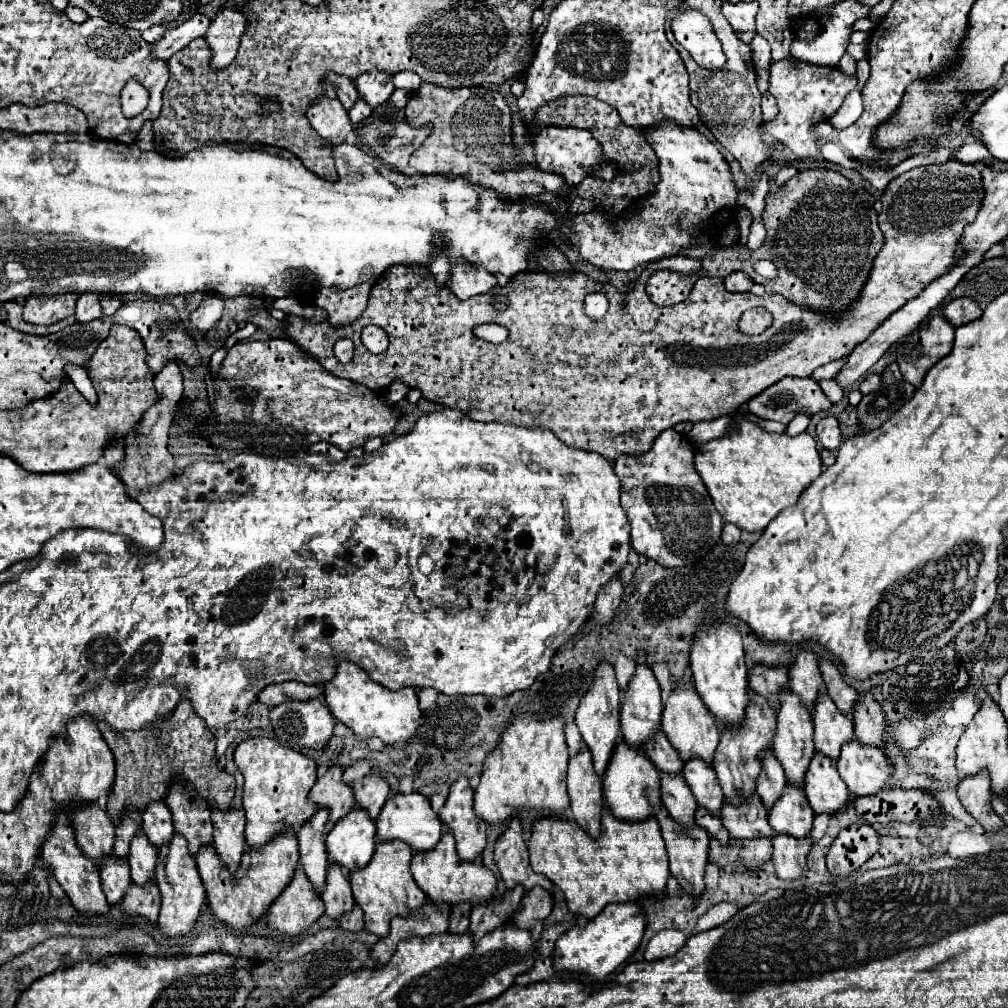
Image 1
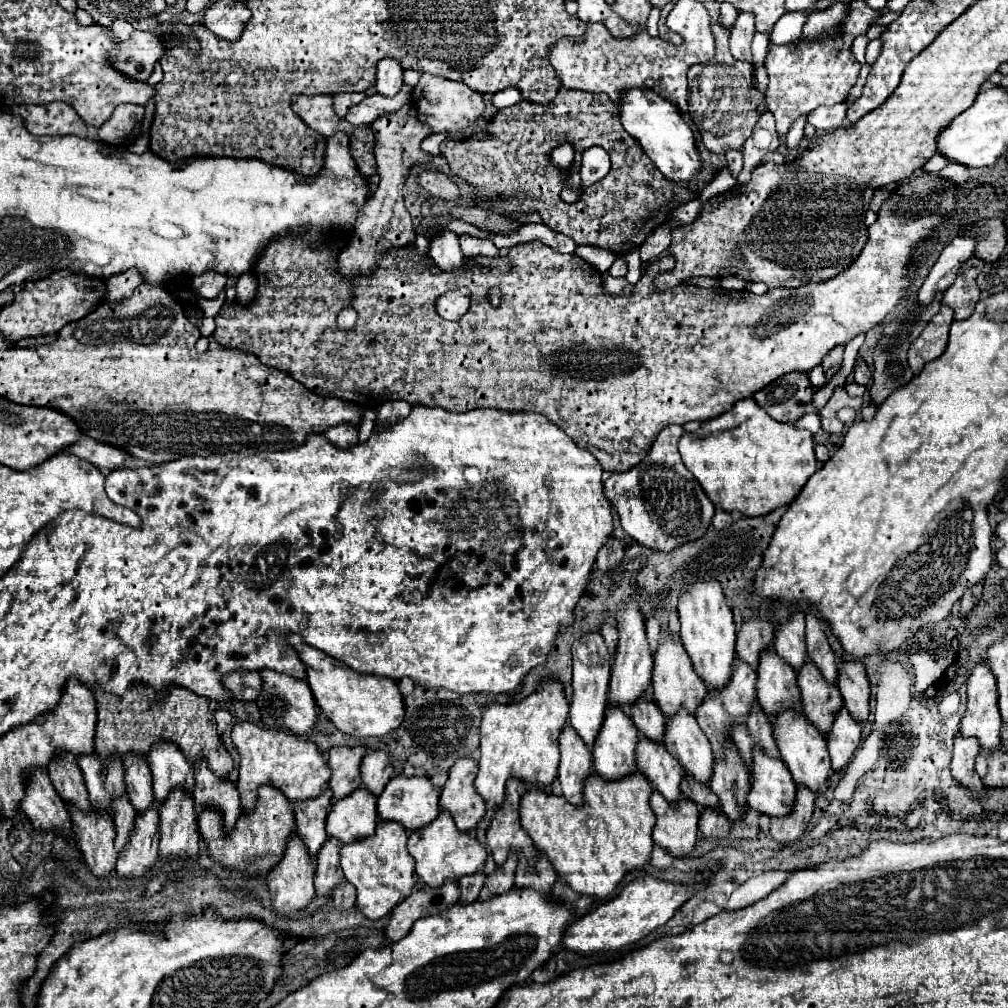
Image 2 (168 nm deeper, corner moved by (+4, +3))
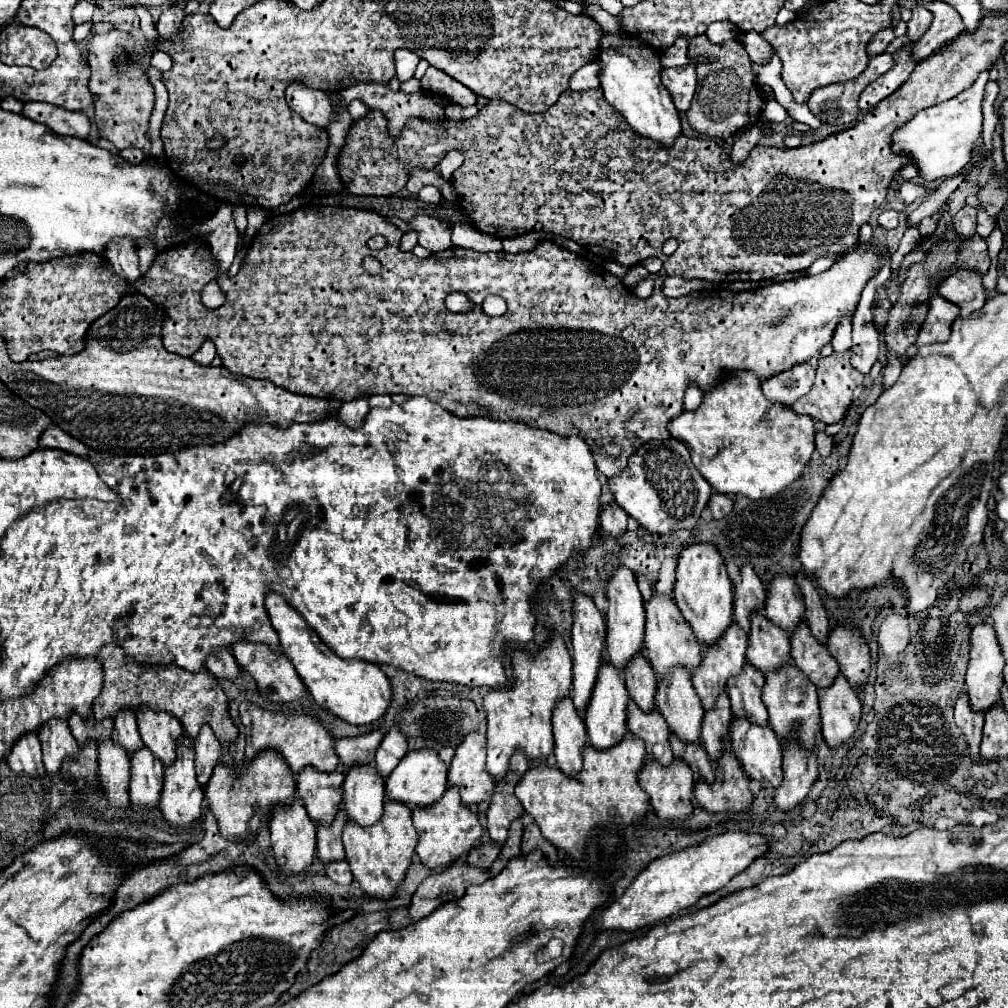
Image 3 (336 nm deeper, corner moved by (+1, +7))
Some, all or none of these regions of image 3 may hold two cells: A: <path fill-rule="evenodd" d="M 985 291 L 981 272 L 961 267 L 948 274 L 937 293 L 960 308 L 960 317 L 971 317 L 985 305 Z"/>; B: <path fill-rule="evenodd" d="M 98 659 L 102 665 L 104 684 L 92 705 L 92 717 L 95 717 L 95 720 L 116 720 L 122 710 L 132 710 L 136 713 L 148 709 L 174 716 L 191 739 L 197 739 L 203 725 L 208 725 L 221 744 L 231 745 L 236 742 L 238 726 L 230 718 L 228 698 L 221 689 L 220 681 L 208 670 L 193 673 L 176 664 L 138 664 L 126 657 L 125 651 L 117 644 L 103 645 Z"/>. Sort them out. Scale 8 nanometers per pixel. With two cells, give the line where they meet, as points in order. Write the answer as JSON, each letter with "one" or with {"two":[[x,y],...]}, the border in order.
{"A":"one","B":"one"}

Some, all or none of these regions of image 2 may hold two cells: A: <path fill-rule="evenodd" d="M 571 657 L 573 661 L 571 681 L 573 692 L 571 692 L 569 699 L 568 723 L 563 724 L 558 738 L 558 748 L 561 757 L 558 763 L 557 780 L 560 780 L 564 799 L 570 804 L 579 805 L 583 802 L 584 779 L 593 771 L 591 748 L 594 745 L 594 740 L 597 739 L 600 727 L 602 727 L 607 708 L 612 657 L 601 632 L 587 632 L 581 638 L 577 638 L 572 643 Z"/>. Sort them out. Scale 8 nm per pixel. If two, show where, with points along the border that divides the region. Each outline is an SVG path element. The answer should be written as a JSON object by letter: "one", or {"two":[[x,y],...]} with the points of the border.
{"A":{"two":[[568,723],[579,736],[590,749]]}}

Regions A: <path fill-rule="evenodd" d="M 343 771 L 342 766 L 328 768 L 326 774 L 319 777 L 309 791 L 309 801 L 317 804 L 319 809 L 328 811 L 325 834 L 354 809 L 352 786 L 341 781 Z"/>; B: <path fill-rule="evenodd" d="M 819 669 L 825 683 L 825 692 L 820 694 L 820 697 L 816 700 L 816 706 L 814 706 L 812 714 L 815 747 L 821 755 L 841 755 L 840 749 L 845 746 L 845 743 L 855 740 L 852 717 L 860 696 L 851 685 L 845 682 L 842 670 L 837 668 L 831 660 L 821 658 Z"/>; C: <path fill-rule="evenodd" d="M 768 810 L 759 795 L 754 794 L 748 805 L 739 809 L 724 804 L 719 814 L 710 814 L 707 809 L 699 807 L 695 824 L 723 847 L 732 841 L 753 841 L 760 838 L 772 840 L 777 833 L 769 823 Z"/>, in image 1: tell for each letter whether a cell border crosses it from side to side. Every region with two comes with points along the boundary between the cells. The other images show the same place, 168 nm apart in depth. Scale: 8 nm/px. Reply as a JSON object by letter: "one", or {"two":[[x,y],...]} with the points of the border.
{"A":"one","B":{"two":[[826,692],[835,706],[841,712],[851,717]]},"C":{"two":[[719,814],[719,819],[732,840]]}}

